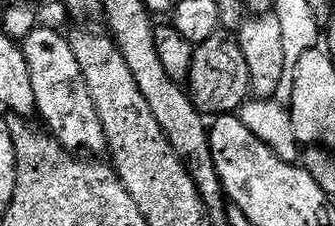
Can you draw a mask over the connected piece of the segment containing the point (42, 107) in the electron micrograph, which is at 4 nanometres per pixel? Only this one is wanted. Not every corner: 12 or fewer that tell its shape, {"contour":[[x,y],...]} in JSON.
{"contour":[[39,25],[22,43],[37,114],[62,148],[107,150],[69,38]]}

